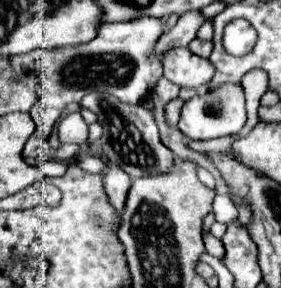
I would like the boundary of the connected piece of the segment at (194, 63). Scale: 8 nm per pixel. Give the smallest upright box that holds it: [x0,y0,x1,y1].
[163,49,213,87]

